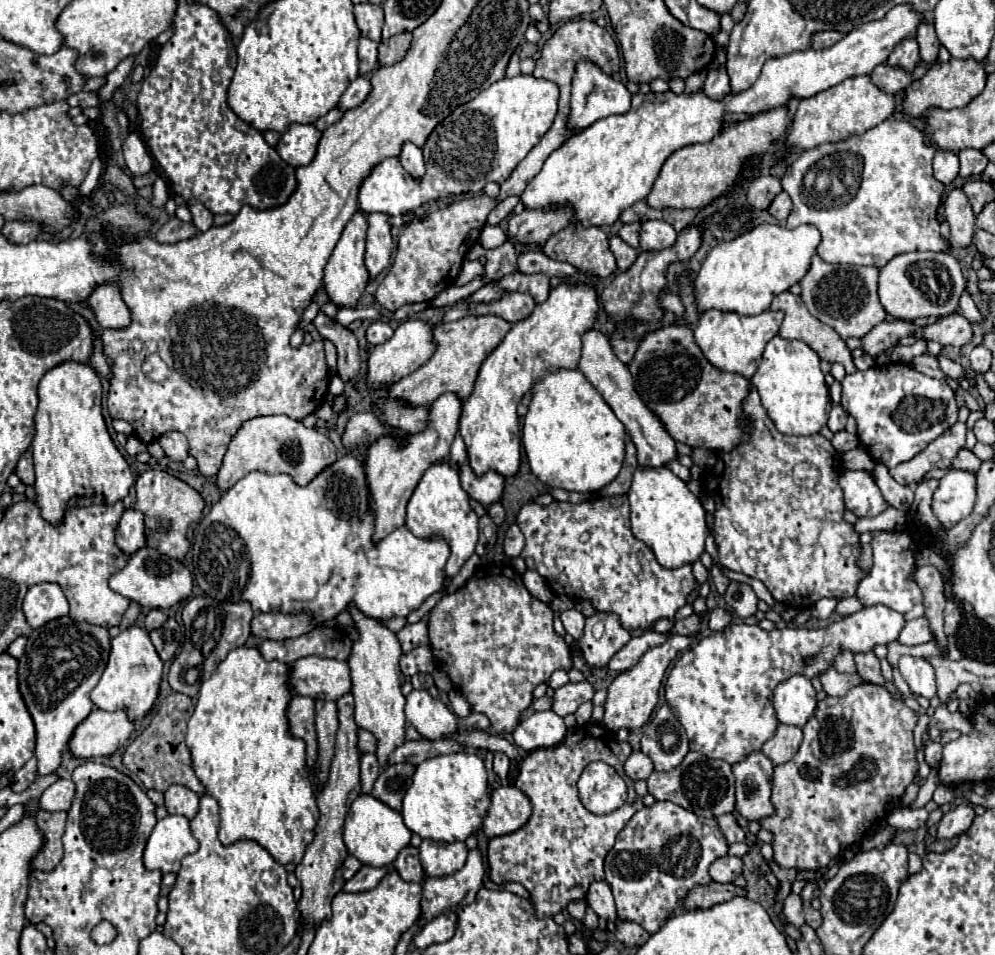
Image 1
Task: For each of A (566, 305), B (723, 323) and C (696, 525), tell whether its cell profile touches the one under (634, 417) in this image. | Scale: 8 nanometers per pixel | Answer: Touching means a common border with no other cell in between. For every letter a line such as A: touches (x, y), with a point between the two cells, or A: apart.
A: touches (582, 345)
B: apart
C: touches (652, 467)

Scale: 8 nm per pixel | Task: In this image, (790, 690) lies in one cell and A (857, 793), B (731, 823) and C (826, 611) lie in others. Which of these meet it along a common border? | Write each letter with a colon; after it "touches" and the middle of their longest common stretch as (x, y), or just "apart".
A: touches (810, 715)
B: apart
C: apart

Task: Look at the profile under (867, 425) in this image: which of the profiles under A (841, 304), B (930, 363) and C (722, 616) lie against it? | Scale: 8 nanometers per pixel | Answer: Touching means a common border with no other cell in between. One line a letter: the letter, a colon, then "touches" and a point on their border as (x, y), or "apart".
A: apart
B: touches (933, 376)
C: apart

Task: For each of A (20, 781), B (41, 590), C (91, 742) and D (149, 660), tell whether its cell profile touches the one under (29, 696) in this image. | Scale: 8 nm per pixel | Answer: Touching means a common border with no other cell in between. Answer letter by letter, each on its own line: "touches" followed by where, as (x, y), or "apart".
A: touches (36, 765)
B: touches (50, 620)
C: touches (76, 727)
D: touches (100, 675)

